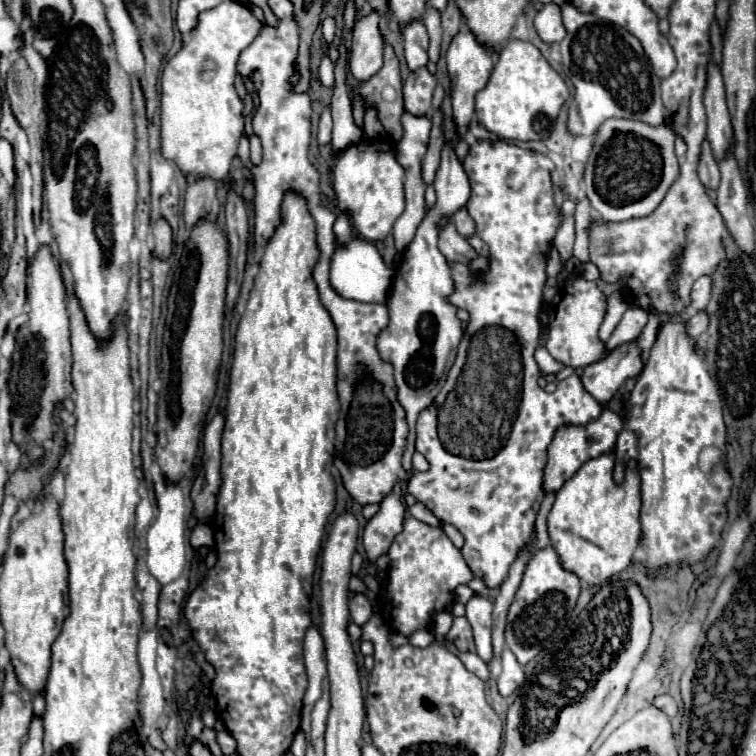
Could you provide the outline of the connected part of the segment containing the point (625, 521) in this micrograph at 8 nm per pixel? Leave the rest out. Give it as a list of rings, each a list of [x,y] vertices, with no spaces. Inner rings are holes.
[[[615,450],[587,460],[575,476],[571,476],[555,496],[555,504],[549,512],[547,526],[553,546],[561,558],[565,570],[575,572],[583,584],[599,586],[611,576],[619,574],[633,560],[639,546],[639,470],[635,470],[635,460],[627,462],[625,478],[621,484],[613,478]],[[593,546],[601,548],[607,556],[593,556]]]

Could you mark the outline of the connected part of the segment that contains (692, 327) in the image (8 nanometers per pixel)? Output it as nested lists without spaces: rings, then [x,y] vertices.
[[[699,310],[693,318],[689,318],[689,324],[687,324],[687,332],[693,336],[693,338],[699,338],[705,330],[707,330],[707,324],[709,324],[709,316],[707,316],[707,310]]]

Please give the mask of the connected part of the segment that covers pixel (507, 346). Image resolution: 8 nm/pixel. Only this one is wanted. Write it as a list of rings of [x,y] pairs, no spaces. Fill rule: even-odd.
[[[477,140],[475,144],[469,146],[469,152],[467,152],[467,156],[463,160],[463,166],[465,166],[465,172],[467,172],[467,176],[471,180],[471,190],[473,190],[471,198],[467,202],[467,210],[469,210],[469,216],[475,220],[475,234],[489,246],[489,268],[485,272],[481,272],[481,276],[479,276],[479,274],[473,274],[466,264],[449,263],[451,276],[453,276],[453,282],[455,282],[455,290],[447,296],[447,302],[451,302],[457,308],[465,308],[469,312],[469,316],[471,316],[469,326],[465,330],[465,338],[469,340],[469,348],[467,348],[467,358],[465,358],[463,370],[459,374],[459,380],[457,380],[455,388],[449,392],[447,400],[443,402],[443,410],[439,410],[437,404],[431,404],[427,410],[423,410],[419,414],[419,420],[417,420],[417,452],[421,452],[427,458],[431,468],[427,472],[415,472],[409,478],[409,486],[407,488],[439,520],[443,520],[447,524],[453,524],[463,534],[463,538],[465,538],[463,558],[469,564],[469,568],[475,574],[475,578],[483,580],[487,588],[499,588],[507,580],[509,568],[515,562],[515,558],[519,556],[519,550],[525,548],[531,542],[531,538],[533,538],[533,524],[535,524],[537,508],[541,506],[541,500],[543,500],[541,482],[543,482],[543,468],[547,464],[547,446],[551,444],[551,438],[555,436],[555,430],[559,430],[559,426],[585,426],[587,422],[593,422],[595,418],[599,418],[599,414],[605,408],[621,412],[623,404],[617,398],[611,398],[611,402],[607,402],[605,406],[595,402],[595,398],[591,398],[591,394],[587,394],[587,390],[583,390],[583,384],[581,384],[577,374],[561,380],[557,384],[557,390],[551,392],[551,394],[545,392],[537,383],[540,377],[540,369],[537,362],[535,362],[535,358],[533,358],[533,354],[535,354],[535,348],[538,346],[541,329],[539,313],[542,308],[543,284],[545,284],[545,262],[547,262],[547,252],[551,248],[555,232],[563,224],[563,212],[555,206],[555,200],[553,200],[553,186],[551,186],[553,164],[551,164],[551,160],[547,156],[539,154],[539,152],[519,148],[519,146],[509,144],[505,140]]]

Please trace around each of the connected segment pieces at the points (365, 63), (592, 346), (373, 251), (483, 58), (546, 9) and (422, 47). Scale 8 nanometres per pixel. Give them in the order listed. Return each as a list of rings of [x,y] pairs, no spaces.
[[[371,10],[355,22],[349,54],[349,70],[357,80],[369,80],[383,66],[385,38],[379,30],[379,12]]]
[[[583,276],[567,278],[560,289],[559,302],[555,304],[555,316],[549,324],[549,352],[553,358],[571,368],[583,368],[603,358],[603,342],[597,332],[605,316],[605,294],[597,282],[587,282]]]
[[[337,218],[333,230],[337,236],[339,248],[335,250],[335,254],[331,258],[331,286],[343,298],[351,298],[357,302],[385,302],[389,288],[391,288],[393,270],[385,266],[381,254],[377,252],[377,248],[373,244],[369,244],[367,240],[353,234],[349,218]]]
[[[465,28],[461,30],[453,40],[451,40],[451,46],[447,50],[447,70],[449,70],[449,78],[451,78],[451,98],[453,98],[453,116],[455,116],[455,124],[457,124],[457,130],[459,134],[463,136],[467,132],[467,126],[473,118],[473,110],[475,110],[475,92],[485,88],[489,76],[491,76],[491,70],[493,70],[493,64],[495,64],[495,48],[487,46],[487,44],[481,44],[475,34]]]
[[[545,4],[535,16],[535,30],[539,38],[547,44],[561,42],[565,36],[565,26],[561,22],[561,8],[555,4]]]
[[[423,20],[407,22],[403,26],[403,38],[405,38],[405,58],[409,64],[409,70],[425,66],[429,36],[427,36],[427,28],[425,28]]]

